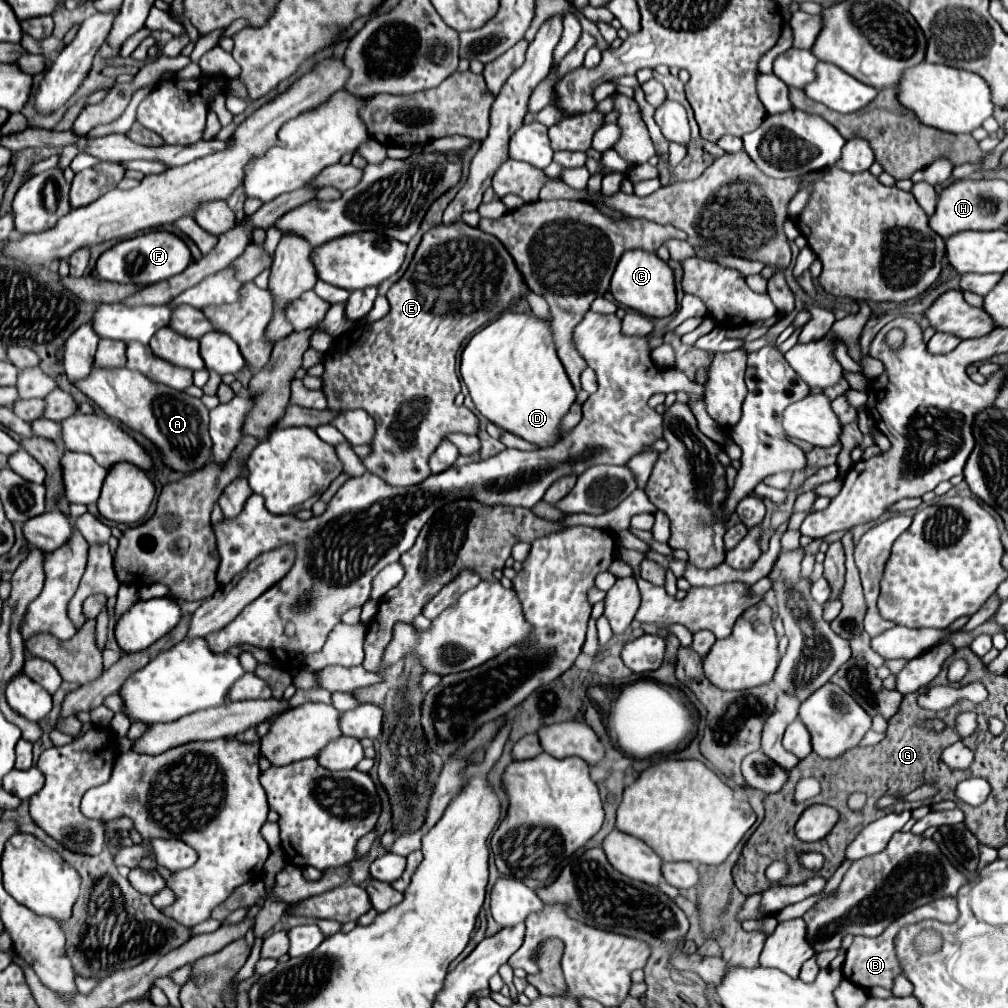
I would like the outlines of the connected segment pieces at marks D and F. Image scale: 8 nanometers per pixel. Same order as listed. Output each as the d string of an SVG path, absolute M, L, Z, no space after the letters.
M512 310L500 314L498 320L484 326L466 344L460 358L460 376L462 376L462 382L468 386L468 392L476 410L498 428L512 432L540 448L552 446L554 442L560 440L560 422L568 414L570 406L574 404L576 390L572 388L562 368L562 362L556 354L548 322L536 316L518 314Z
M152 230L146 234L138 234L134 238L126 238L116 242L112 248L108 248L96 262L96 272L102 280L120 282L120 284L142 284L150 286L160 280L166 280L170 276L180 274L190 264L192 256L188 246L182 238L178 238L172 232L164 230Z

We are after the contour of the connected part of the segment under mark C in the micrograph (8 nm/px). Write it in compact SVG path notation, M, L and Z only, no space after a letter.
M630 250L620 258L620 262L614 270L612 282L610 282L610 292L618 304L632 308L648 318L672 316L678 308L676 288L674 288L674 272L656 254L642 252L642 250Z

